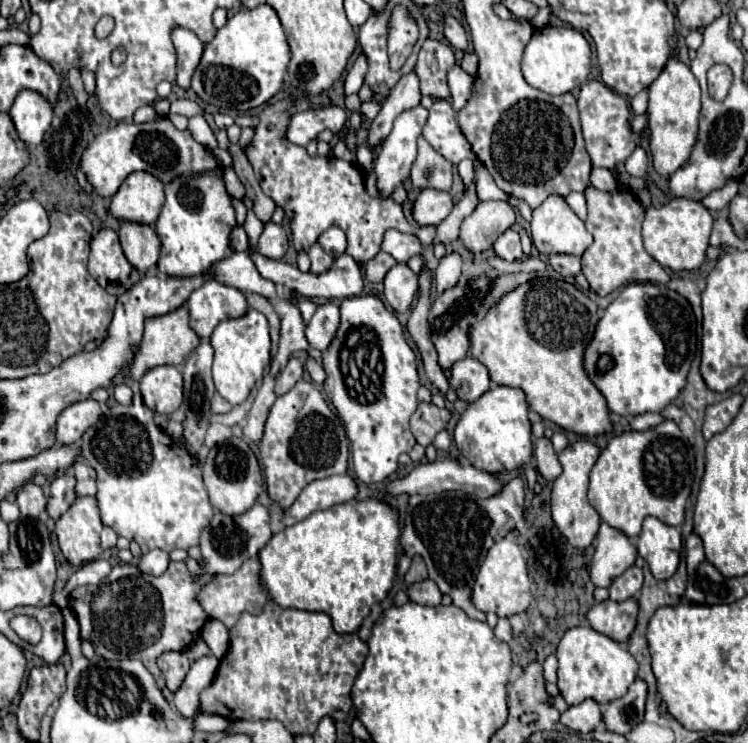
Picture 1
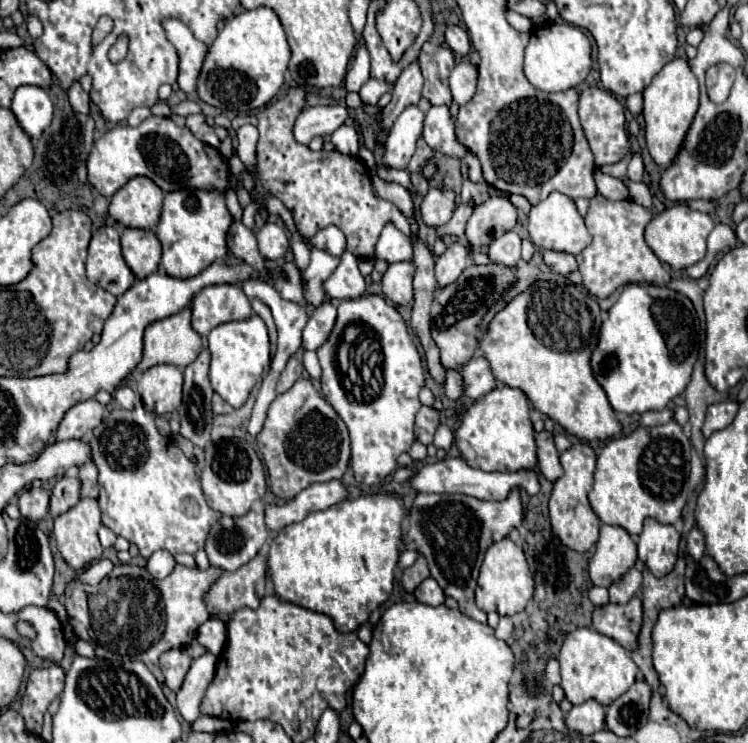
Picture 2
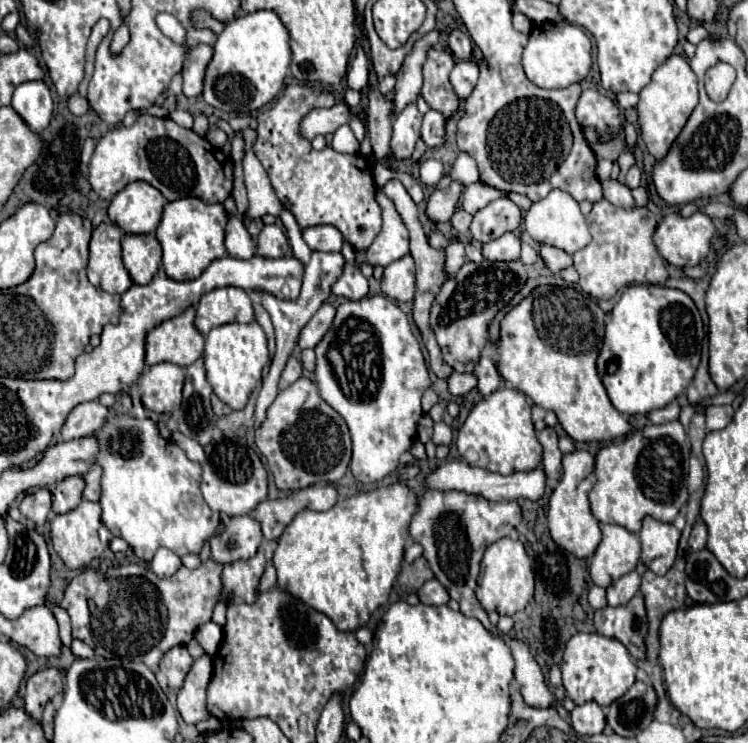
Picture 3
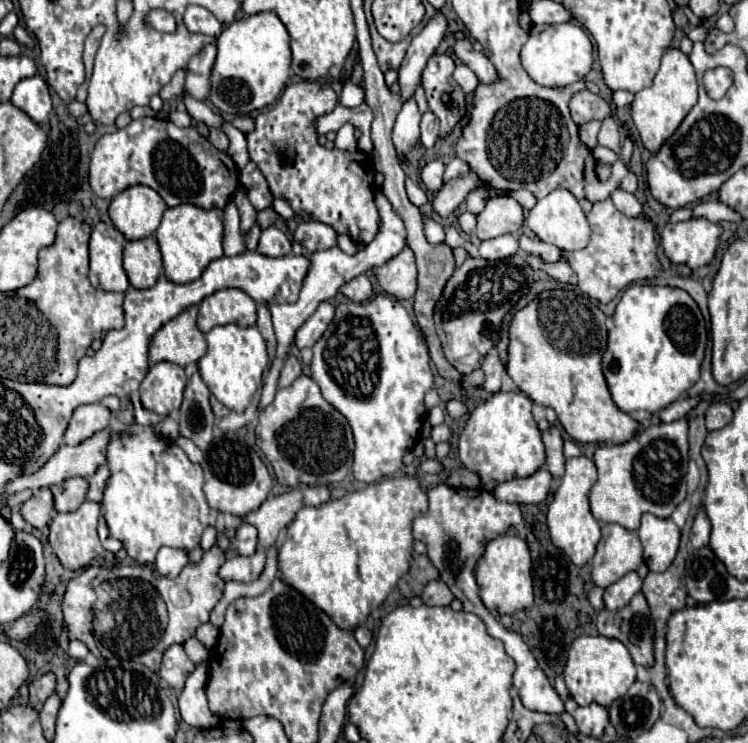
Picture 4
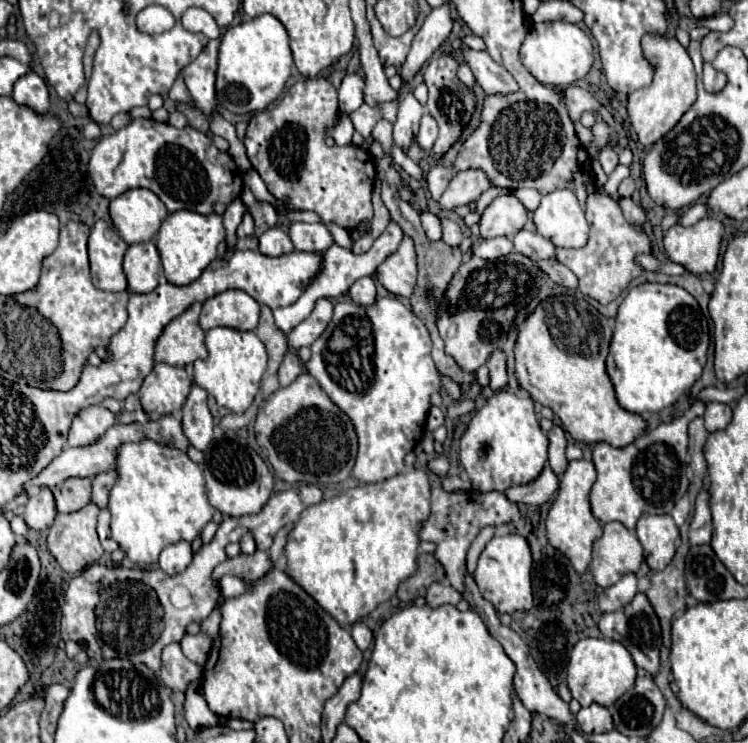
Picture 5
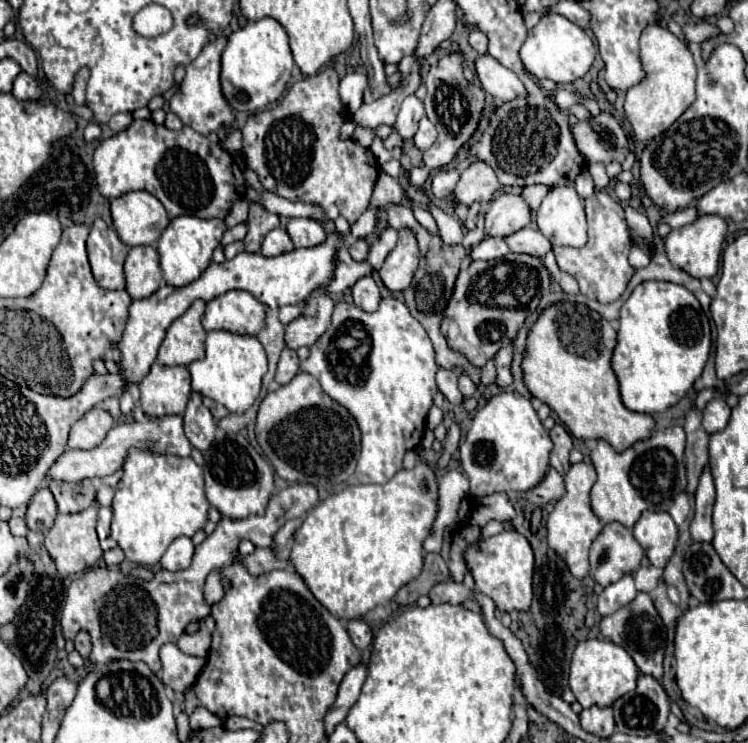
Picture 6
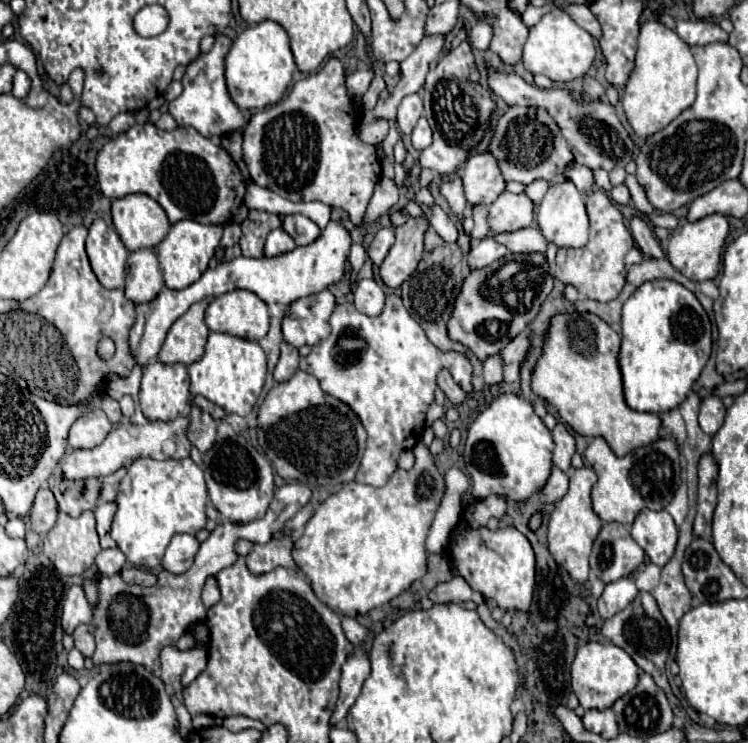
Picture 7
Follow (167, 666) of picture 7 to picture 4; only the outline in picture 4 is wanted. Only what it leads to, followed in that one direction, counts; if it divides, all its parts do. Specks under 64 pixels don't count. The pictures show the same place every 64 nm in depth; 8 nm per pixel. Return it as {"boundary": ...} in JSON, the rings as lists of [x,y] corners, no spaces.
{"boundary":[[[174,644],[172,648],[168,648],[168,650],[164,652],[162,666],[160,666],[160,676],[168,682],[170,688],[182,690],[186,676],[188,676],[194,668],[196,668],[196,664],[188,658],[188,654],[186,654],[184,648],[182,648],[182,644]]]}

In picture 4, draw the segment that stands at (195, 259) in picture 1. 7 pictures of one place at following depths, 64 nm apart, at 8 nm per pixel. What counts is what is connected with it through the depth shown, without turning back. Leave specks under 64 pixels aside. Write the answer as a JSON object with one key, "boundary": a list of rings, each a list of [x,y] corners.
{"boundary":[[[178,204],[176,208],[166,208],[162,224],[156,230],[156,240],[160,244],[166,278],[176,284],[186,284],[196,280],[204,268],[224,256],[222,252],[224,234],[224,212],[220,208],[196,208],[194,204]]]}

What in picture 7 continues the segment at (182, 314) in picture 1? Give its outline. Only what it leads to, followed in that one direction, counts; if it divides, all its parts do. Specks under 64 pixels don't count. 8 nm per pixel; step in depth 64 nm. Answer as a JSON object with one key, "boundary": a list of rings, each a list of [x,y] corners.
{"boundary":[[[205,298],[192,304],[192,308],[172,324],[158,354],[162,364],[192,364],[204,356],[206,338],[210,332],[204,324],[204,310],[212,300]]]}

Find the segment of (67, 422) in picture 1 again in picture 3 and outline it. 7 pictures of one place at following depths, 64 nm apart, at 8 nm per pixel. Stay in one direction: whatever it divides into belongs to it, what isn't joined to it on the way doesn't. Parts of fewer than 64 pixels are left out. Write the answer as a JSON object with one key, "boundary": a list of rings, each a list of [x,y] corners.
{"boundary":[[[98,400],[78,404],[66,418],[62,428],[62,440],[74,440],[94,434],[98,428],[104,426],[106,420],[106,406],[102,406]]]}

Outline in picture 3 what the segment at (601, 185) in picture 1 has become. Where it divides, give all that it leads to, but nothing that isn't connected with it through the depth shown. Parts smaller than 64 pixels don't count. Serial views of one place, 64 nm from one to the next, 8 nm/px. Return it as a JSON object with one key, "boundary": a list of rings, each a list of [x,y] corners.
{"boundary":[[[608,178],[608,180],[602,180],[602,192],[604,192],[604,198],[616,206],[622,206],[622,208],[634,208],[634,200],[632,200],[632,194],[630,194],[630,188],[626,184],[620,184],[618,180],[614,178]]]}

